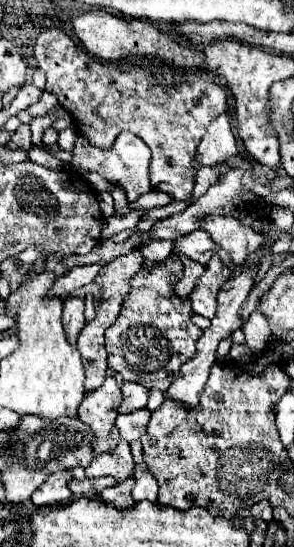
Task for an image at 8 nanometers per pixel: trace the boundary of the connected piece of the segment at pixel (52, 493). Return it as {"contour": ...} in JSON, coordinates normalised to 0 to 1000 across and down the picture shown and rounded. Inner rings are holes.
{"contour":[[[194,861],[167,868],[167,876],[105,905],[112,923],[160,927],[160,923],[221,923],[248,912],[235,898],[235,879],[248,876],[241,861]]]}

